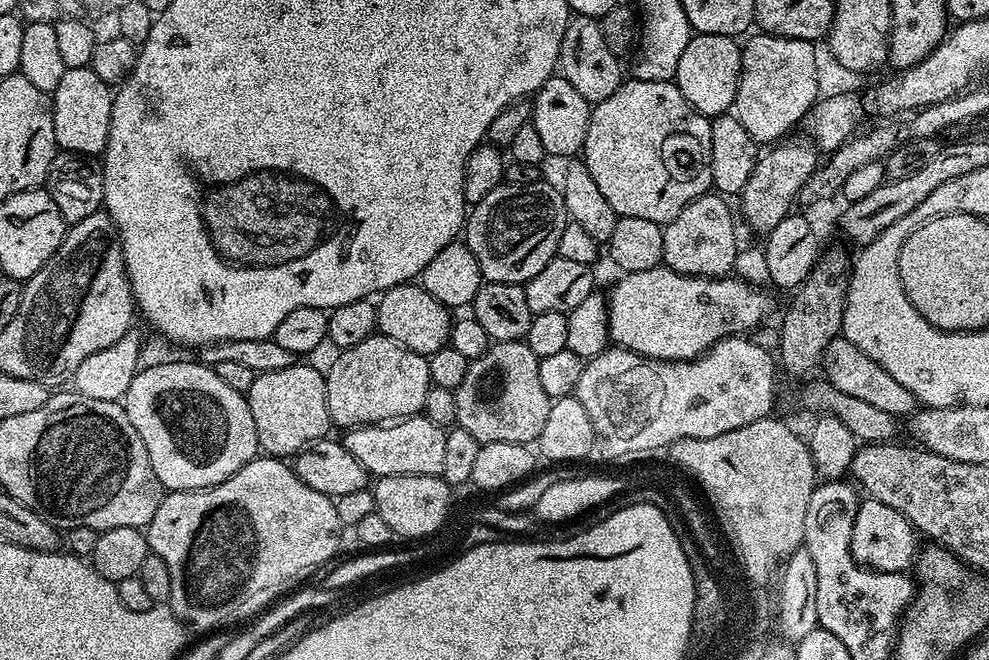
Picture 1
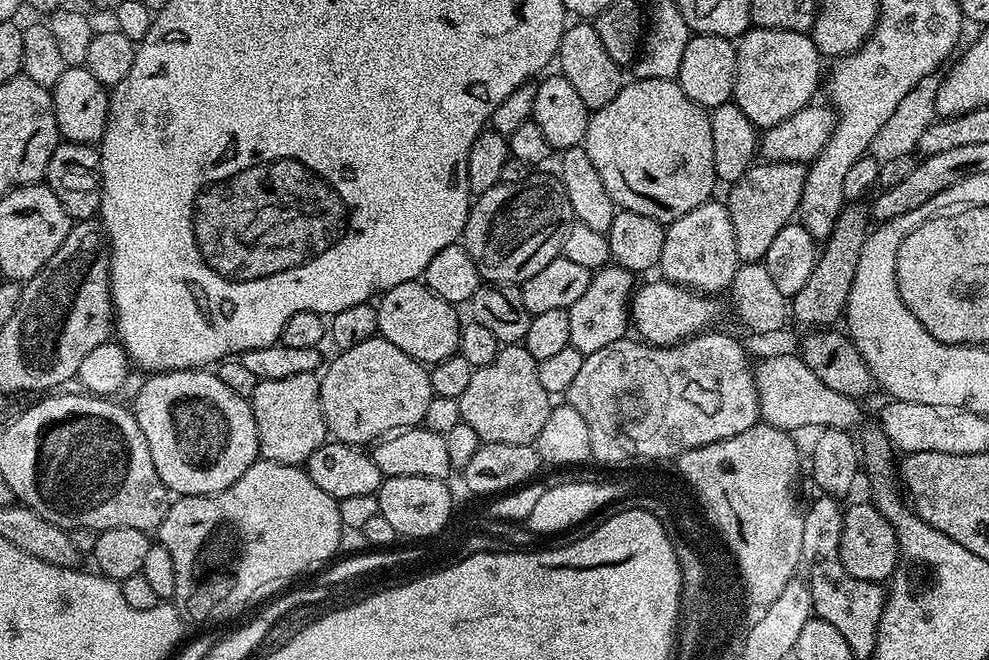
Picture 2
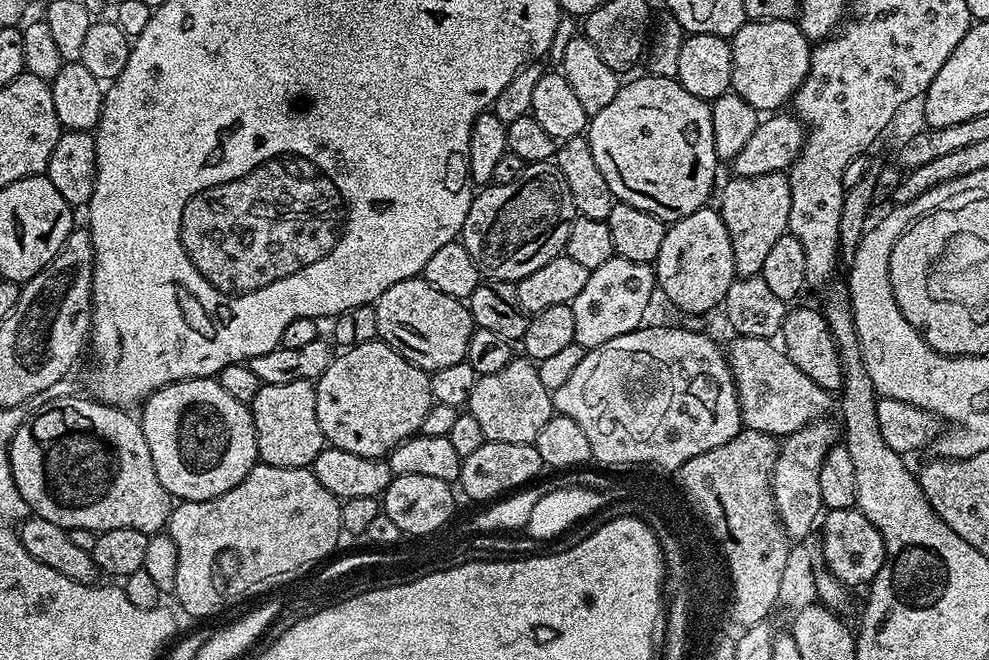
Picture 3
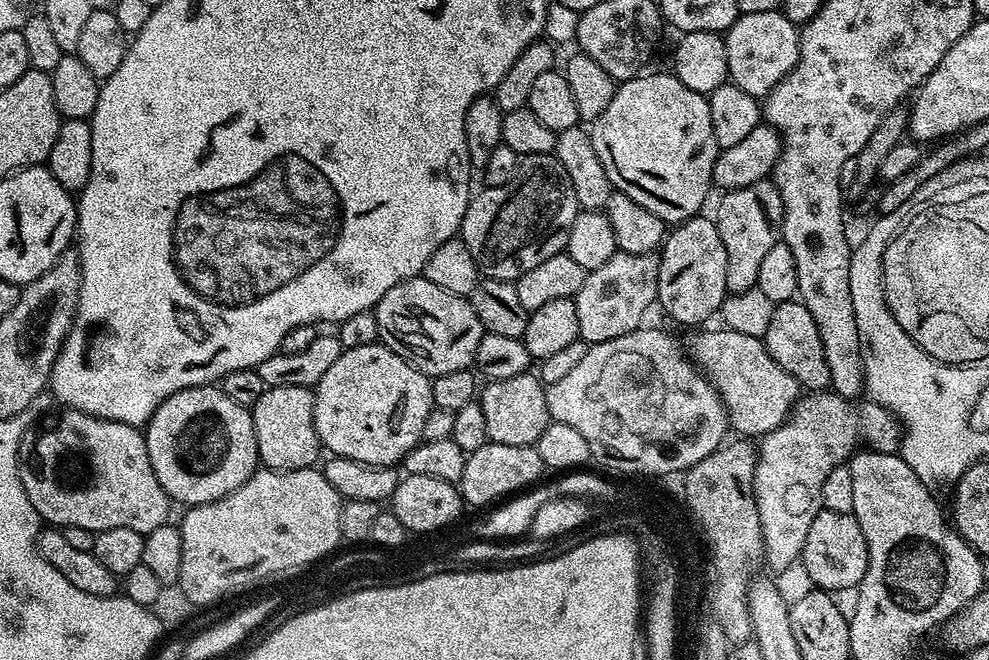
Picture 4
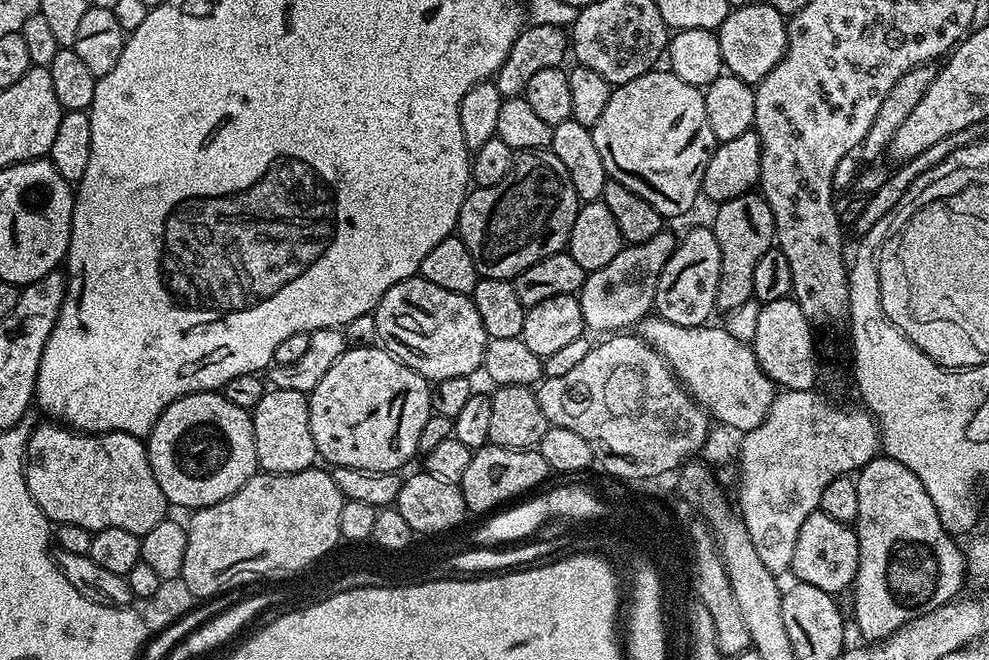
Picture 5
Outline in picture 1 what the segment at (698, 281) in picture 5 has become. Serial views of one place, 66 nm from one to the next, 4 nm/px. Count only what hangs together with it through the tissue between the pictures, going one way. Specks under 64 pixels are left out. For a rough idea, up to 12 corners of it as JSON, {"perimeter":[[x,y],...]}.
{"perimeter":[[705,194],[663,225],[663,263],[726,276],[738,251],[729,201]]}

